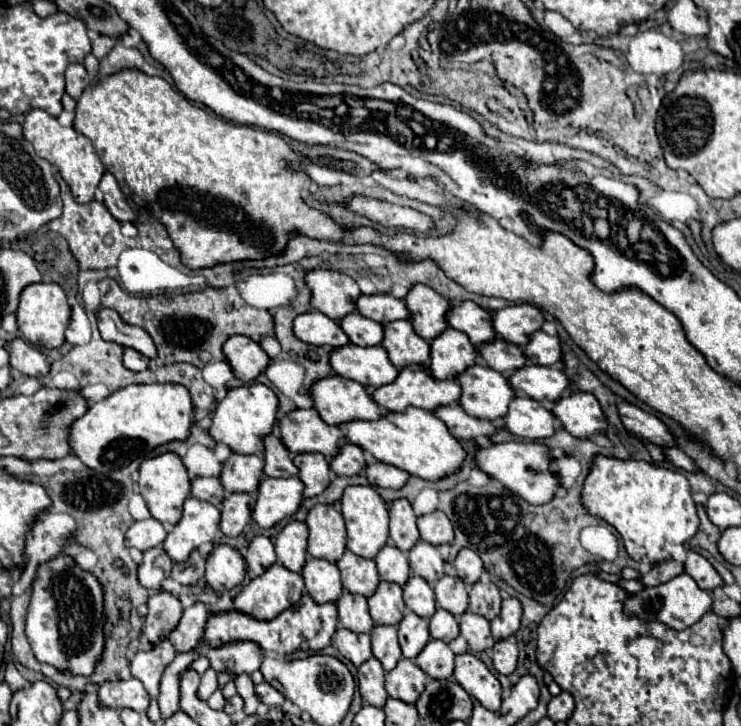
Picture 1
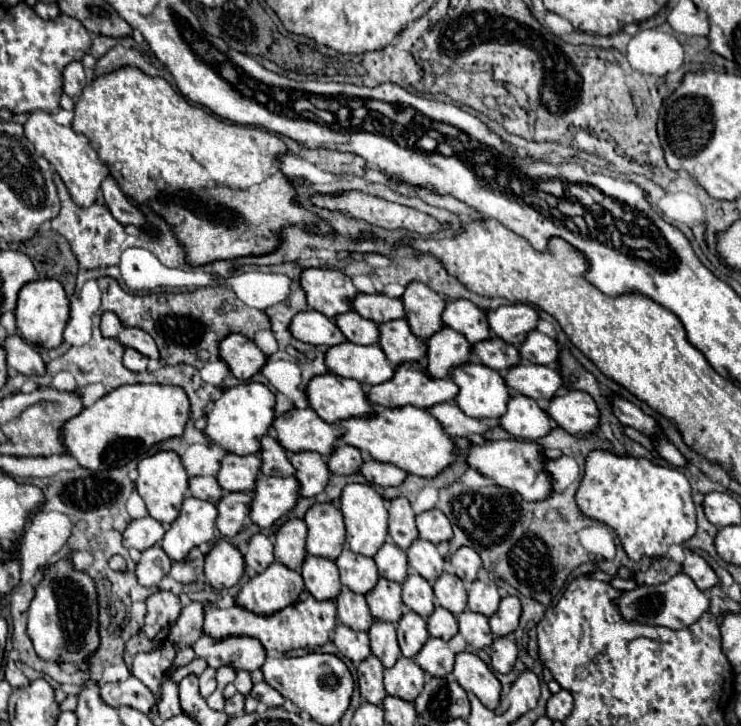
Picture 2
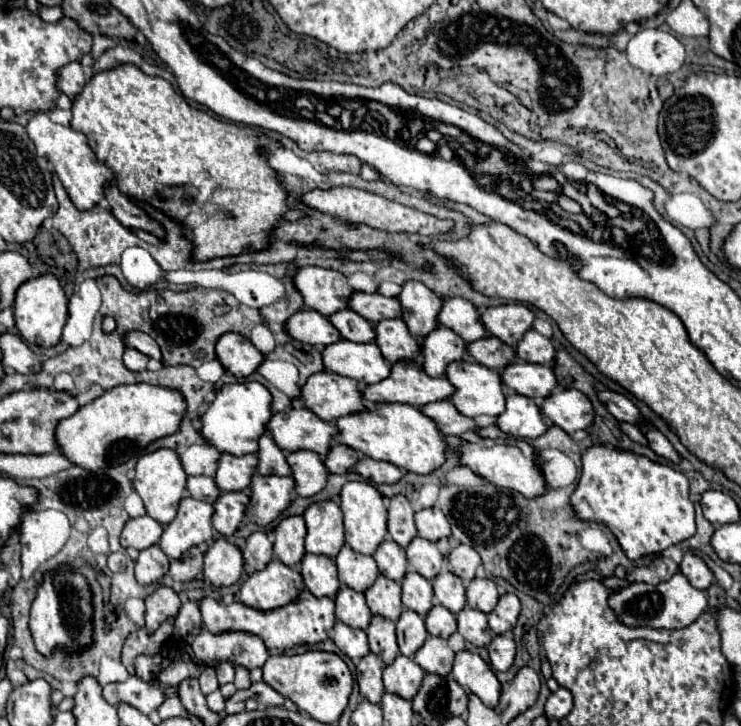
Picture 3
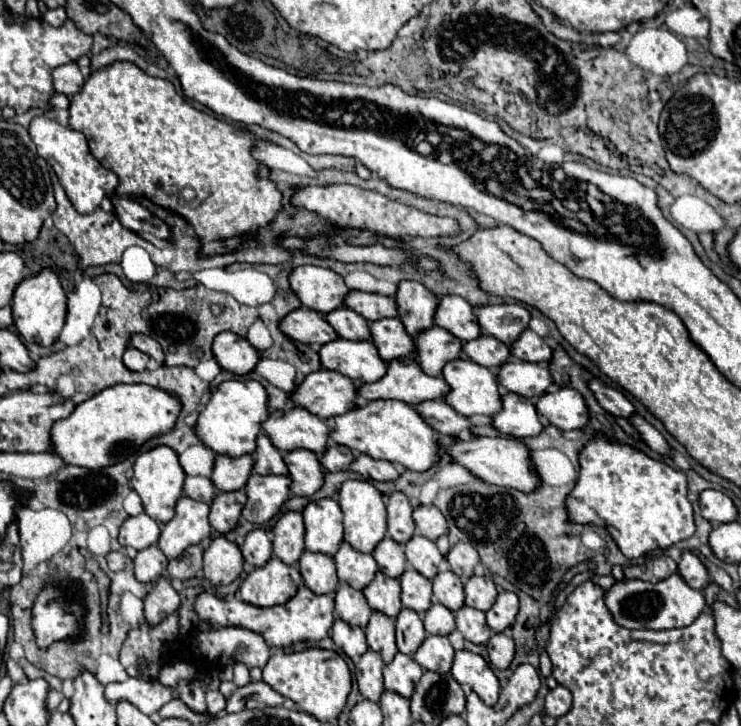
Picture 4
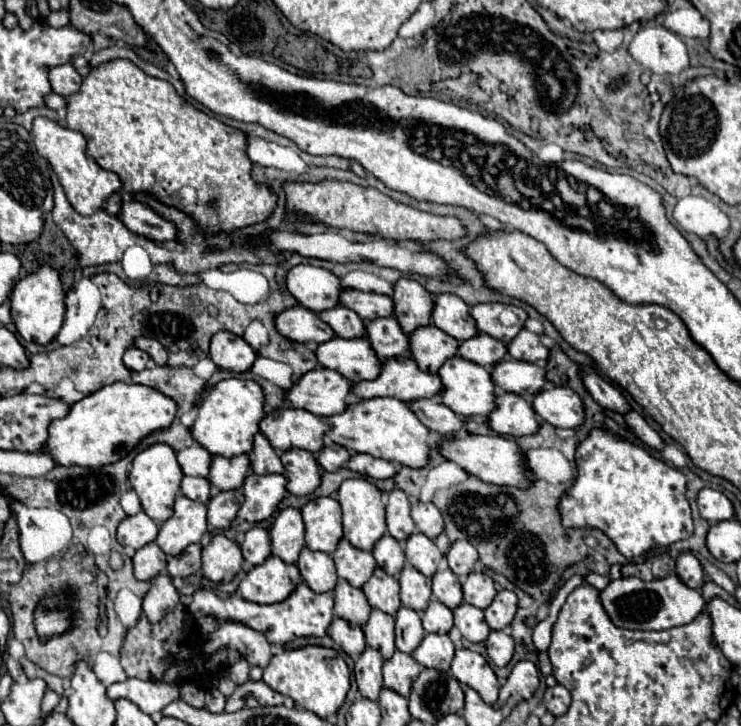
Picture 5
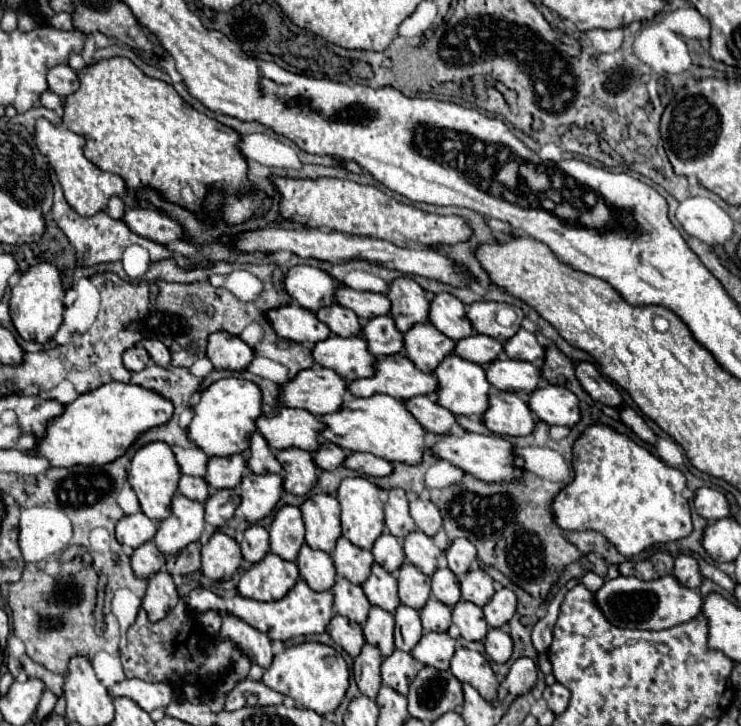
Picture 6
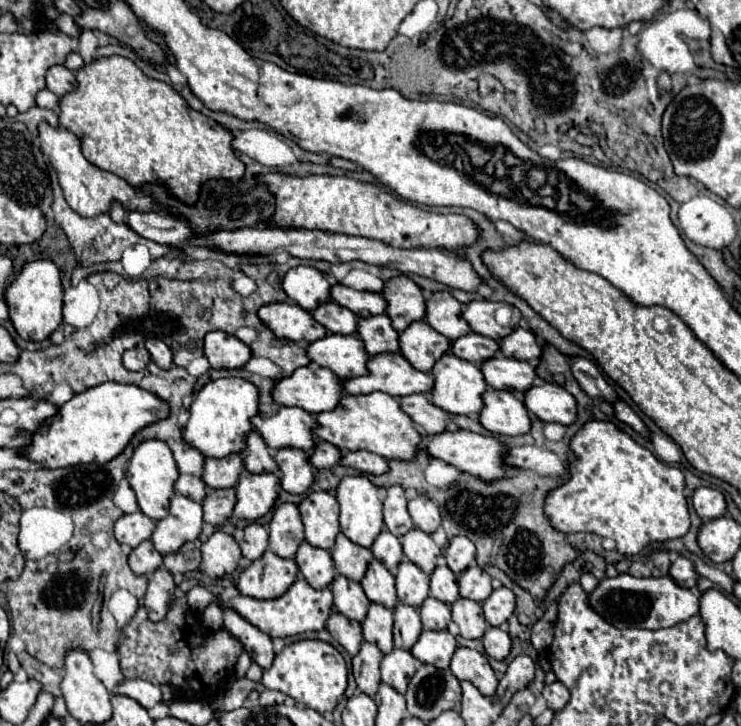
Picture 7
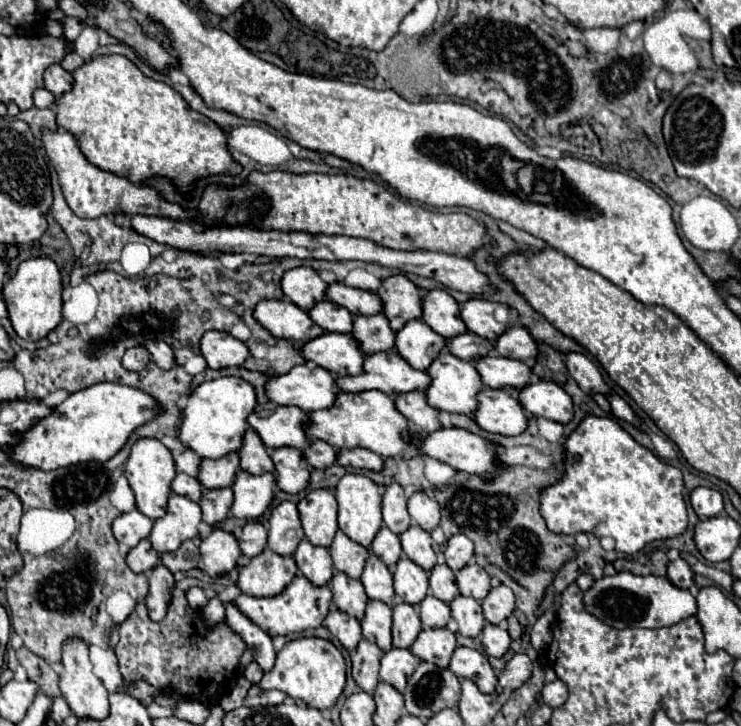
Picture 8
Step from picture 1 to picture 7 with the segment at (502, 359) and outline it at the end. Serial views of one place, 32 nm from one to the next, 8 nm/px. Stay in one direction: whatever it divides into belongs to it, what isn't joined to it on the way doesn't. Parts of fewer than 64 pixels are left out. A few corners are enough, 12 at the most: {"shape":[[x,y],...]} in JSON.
{"shape":[[474,332],[452,342],[452,352],[468,362],[494,358],[500,344]]}

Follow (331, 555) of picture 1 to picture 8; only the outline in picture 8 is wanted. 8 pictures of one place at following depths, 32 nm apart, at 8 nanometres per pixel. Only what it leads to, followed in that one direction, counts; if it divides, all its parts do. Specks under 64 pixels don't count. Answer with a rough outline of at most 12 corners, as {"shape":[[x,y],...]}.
{"shape":[[330,490],[298,502],[306,538],[328,548],[338,532],[338,504]]}

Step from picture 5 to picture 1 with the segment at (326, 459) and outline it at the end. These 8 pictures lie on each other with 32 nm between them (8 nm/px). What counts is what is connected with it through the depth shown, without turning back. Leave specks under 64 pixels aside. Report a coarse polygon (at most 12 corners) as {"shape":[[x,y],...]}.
{"shape":[[344,442],[330,460],[338,476],[356,476],[366,468],[364,450]]}

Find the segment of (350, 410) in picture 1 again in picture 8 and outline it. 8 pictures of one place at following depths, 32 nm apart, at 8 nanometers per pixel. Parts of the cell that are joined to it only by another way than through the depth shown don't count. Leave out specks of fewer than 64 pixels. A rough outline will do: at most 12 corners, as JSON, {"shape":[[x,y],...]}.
{"shape":[[306,362],[272,376],[266,396],[306,412],[332,408],[330,370]]}

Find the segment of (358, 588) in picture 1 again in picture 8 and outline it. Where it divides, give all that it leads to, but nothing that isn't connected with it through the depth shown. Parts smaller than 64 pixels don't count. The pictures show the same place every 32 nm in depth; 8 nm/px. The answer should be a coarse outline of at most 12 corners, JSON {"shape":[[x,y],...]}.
{"shape":[[338,530],[330,556],[338,572],[358,580],[368,548]]}

